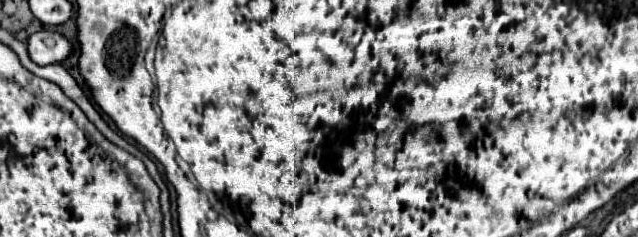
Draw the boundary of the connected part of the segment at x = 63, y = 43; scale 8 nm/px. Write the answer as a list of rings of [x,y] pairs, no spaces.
[[[38,31],[26,39],[28,55],[38,65],[50,65],[66,59],[72,51],[72,45],[54,31]]]

